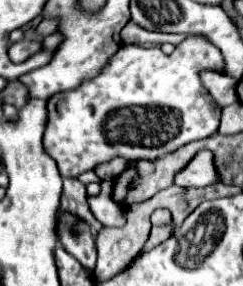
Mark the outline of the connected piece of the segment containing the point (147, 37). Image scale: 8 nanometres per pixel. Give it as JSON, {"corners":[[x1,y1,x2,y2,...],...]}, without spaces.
{"corners":[[129,21,123,29,121,29,121,41,125,45,143,45,143,43,153,43,153,45,161,45,161,43,173,43,177,45,181,39,185,39,185,35,169,35,169,33,155,33,155,31,147,31,143,27,139,27,137,23]]}

